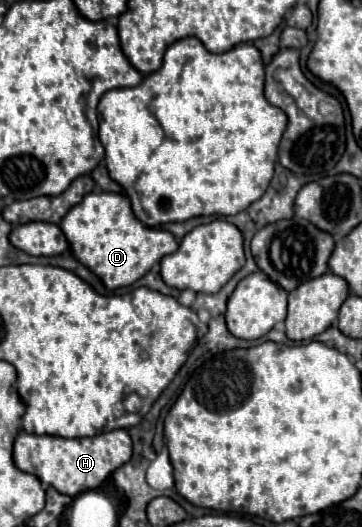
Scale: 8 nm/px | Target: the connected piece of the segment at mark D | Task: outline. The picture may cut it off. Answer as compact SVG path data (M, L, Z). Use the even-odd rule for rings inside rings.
M88 193L60 223L76 259L94 271L108 289L128 287L150 271L164 255L178 249L176 237L166 229L146 227L130 207L130 199L120 193Z

